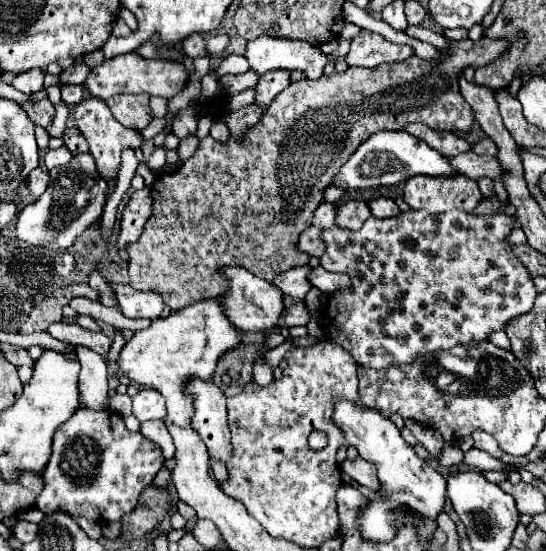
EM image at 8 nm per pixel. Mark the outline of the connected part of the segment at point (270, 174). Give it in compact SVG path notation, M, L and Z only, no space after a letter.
M483 36L479 42L449 42L449 52L443 54L441 62L427 62L415 56L405 62L381 64L373 70L347 68L341 74L333 72L317 80L293 82L273 98L265 118L245 134L243 142L229 138L229 142L221 144L213 142L211 136L203 138L195 154L179 170L157 176L151 188L153 214L139 240L127 248L131 286L153 290L163 298L165 306L181 310L193 302L221 296L227 290L227 282L221 276L221 268L225 266L243 266L267 282L285 270L305 266L309 256L297 250L297 238L309 228L313 210L323 202L323 190L331 184L341 164L347 162L349 154L371 134L379 130L403 130L409 122L421 122L433 130L467 132L475 118L459 92L459 74L467 66L487 66L507 50L507 40Z

